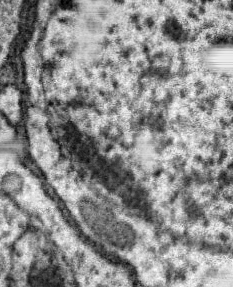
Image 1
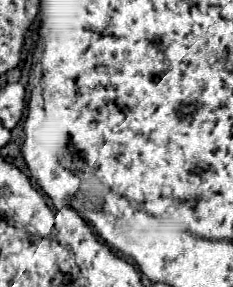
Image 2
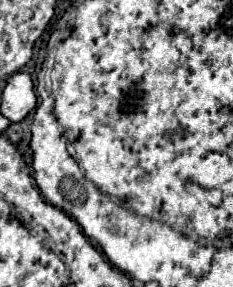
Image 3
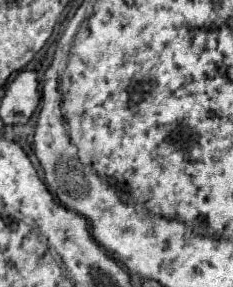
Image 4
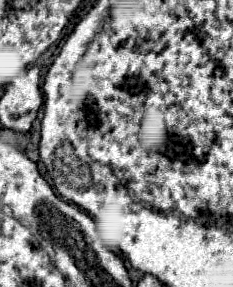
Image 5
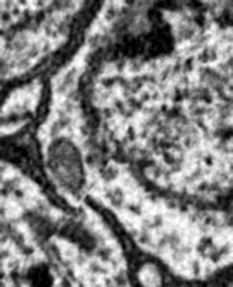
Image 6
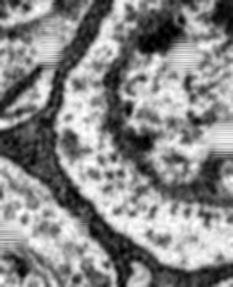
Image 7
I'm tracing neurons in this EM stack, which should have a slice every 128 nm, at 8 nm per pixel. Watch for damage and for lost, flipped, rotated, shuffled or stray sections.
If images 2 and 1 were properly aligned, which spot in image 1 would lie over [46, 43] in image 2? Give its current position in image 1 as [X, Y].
[51, 36]

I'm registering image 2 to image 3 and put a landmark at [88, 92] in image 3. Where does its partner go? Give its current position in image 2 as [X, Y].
[83, 99]

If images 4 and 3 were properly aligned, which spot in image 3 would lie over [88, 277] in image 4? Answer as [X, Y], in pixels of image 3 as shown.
[88, 277]

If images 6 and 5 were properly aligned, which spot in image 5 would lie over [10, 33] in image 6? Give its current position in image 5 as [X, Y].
[16, 26]

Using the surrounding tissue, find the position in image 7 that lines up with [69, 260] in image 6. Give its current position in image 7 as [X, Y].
[63, 267]

